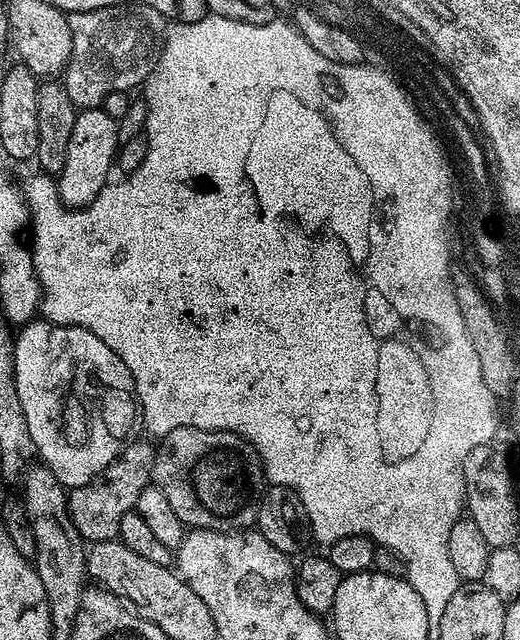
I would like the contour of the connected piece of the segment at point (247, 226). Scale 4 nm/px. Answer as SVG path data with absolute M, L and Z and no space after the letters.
M203 16L203 17L202 17L202 18L201 18L201 20L200 20L200 21L199 21L199 22L198 22L198 23L196 23L196 24L174 24L174 25L171 25L171 26L170 26L170 27L169 27L169 30L168 30L168 31L167 31L167 33L166 33L166 36L165 36L165 39L164 39L164 48L163 48L163 49L162 49L162 51L161 51L161 52L159 52L159 54L158 54L158 61L157 61L157 63L156 63L156 65L154 65L154 66L153 66L153 68L152 68L152 69L150 69L150 76L149 76L149 79L148 79L148 87L149 87L149 86L150 86L150 98L149 98L149 97L148 97L148 152L146 152L146 153L143 153L143 154L142 154L142 155L141 155L141 158L140 158L140 163L141 163L141 162L142 162L142 167L140 167L140 166L138 166L138 167L136 167L136 168L135 168L135 170L134 170L134 171L132 171L132 172L131 172L131 174L130 174L130 176L131 176L131 178L126 178L126 179L124 179L124 180L123 180L123 182L122 182L122 183L120 183L120 184L119 184L119 186L114 186L114 185L115 185L115 184L108 184L108 185L107 185L107 186L105 186L105 187L104 187L104 188L103 188L103 189L102 189L102 192L101 192L101 193L100 193L100 194L97 194L97 196L96 196L96 197L94 197L94 199L93 199L93 200L92 200L92 201L90 201L90 203L89 203L89 204L87 204L87 206L85 206L85 208L71 208L71 207L69 207L69 206L64 206L64 205L63 205L63 204L62 204L62 199L61 199L61 198L59 198L59 197L58 197L58 195L57 195L57 193L56 193L56 190L55 190L55 187L54 187L54 186L53 186L53 185L50 185L50 186L46 186L46 182L45 182L45 180L46 180L46 181L47 181L47 179L46 179L46 178L45 178L45 177L42 177L42 176L39 176L39 177L40 177L40 178L34 178L34 179L32 179L32 180L31 180L31 182L30 182L30 190L29 190L29 189L28 189L28 205L29 205L29 207L30 207L30 213L31 213L31 215L32 215L32 222L33 222L33 225L35 225L35 224L36 224L36 225L38 225L38 250L37 250L37 246L36 246L36 265L35 265L35 268L34 268L34 274L35 274L35 276L36 276L36 277L38 277L38 282L39 282L39 283L40 283L40 285L42 285L42 300L41 300L41 303L40 303L40 314L41 314L41 317L42 317L42 318L43 318L43 319L45 319L45 321L47 321L47 322L60 322L60 323L63 323L63 324L77 324L77 326L79 326L79 327L80 327L80 328L84 328L84 329L85 329L85 330L93 330L93 331L94 331L94 334L95 334L95 335L96 335L96 336L100 336L100 337L101 337L101 338L102 338L102 339L103 339L103 340L104 340L104 344L108 344L108 345L109 345L109 346L110 346L110 347L111 347L111 348L112 348L112 352L116 352L116 353L117 353L117 354L118 354L118 355L119 355L119 356L120 356L120 360L124 360L124 361L125 361L125 362L126 362L126 367L127 367L127 368L128 368L128 372L132 372L132 380L133 380L133 381L134 381L134 387L135 387L135 388L136 388L136 392L137 392L137 393L138 393L138 405L139 405L139 407L140 407L140 422L141 422L141 425L143 425L143 424L144 424L144 425L146 425L146 426L147 426L147 428L148 428L148 429L150 429L150 430L151 430L151 432L152 432L152 433L154 433L154 434L158 434L158 435L157 435L157 436L164 436L164 435L166 435L166 434L167 434L167 433L168 433L168 432L172 432L172 431L173 431L173 430L175 430L175 429L176 429L176 428L184 428L184 427L185 427L185 426L191 426L191 427L192 427L192 428L200 428L200 429L201 429L201 430L227 430L227 431L228 431L228 432L232 432L232 433L233 433L233 434L239 434L239 436L240 436L240 437L241 437L241 438L243 438L243 439L244 439L244 440L245 440L245 441L246 441L246 442L247 442L247 443L248 443L248 444L249 444L249 446L250 446L250 447L252 447L252 449L253 449L253 450L255 450L255 452L256 452L256 453L257 453L257 454L258 454L258 459L259 459L259 460L260 460L260 461L262 461L262 473L263 473L263 475L264 475L264 478L265 478L265 481L266 481L266 482L267 482L267 483L270 483L270 484L273 484L273 485L276 485L276 486L287 486L287 487L288 487L288 488L289 488L289 489L290 489L290 490L295 490L295 492L296 492L296 493L297 493L297 494L298 494L298 495L299 495L299 496L300 496L300 500L301 500L301 501L302 501L302 503L303 503L303 504L304 504L304 512L308 512L308 530L309 530L309 533L310 533L310 534L311 534L311 535L312 535L312 538L315 538L315 540L316 540L316 541L318 541L318 542L323 542L323 544L329 544L329 543L332 543L332 542L335 542L335 541L336 541L336 540L344 540L344 536L356 536L356 535L357 535L357 534L365 534L365 535L366 535L366 537L368 537L368 538L371 538L371 540L373 540L373 541L374 541L374 543L376 543L376 544L377 544L377 545L378 545L378 546L379 546L379 547L382 547L382 546L387 546L387 548L388 548L388 549L390 549L390 550L391 550L391 552L392 552L392 553L394 553L394 554L398 554L398 558L399 558L399 560L400 560L400 561L402 561L402 562L403 562L403 564L404 564L404 565L406 565L406 571L404 571L404 577L405 577L405 579L406 579L406 581L407 581L407 582L410 582L410 583L411 583L411 584L412 584L412 588L416 588L416 592L420 592L420 598L421 598L421 599L422 599L422 600L424 600L424 608L425 608L425 609L426 609L426 611L427 611L427 612L428 612L428 620L429 620L429 621L430 621L430 623L432 623L432 624L436 624L436 623L437 623L437 622L439 622L439 620L440 620L440 619L442 619L442 617L444 617L444 604L445 604L445 603L446 603L446 600L447 600L447 597L448 597L448 595L449 595L449 593L450 593L450 591L451 591L451 590L455 590L455 588L456 588L456 587L458 587L458 586L459 586L459 585L460 585L460 579L459 579L459 576L458 576L458 573L457 573L457 572L456 572L456 568L452 568L452 560L451 560L451 559L450 559L450 557L448 557L448 532L452 532L452 524L456 524L456 520L457 520L457 519L458 519L458 518L461 518L461 517L463 517L463 514L464 514L464 503L465 503L465 500L466 500L466 481L465 481L465 480L464 480L464 476L463 476L463 475L462 475L462 465L463 465L463 464L464 464L464 460L465 460L465 459L466 459L466 457L467 457L467 456L468 456L468 452L472 452L472 444L471 444L471 443L470 443L470 442L471 442L471 441L472 441L472 440L476 440L476 439L477 439L477 438L478 438L478 435L479 435L479 433L480 433L480 426L479 426L479 427L478 427L478 414L479 414L479 418L480 418L480 407L481 407L481 406L482 406L482 405L483 405L483 396L484 396L484 392L483 392L483 390L482 390L482 377L481 377L481 376L480 376L480 375L479 375L479 374L474 374L474 366L475 366L475 364L476 364L476 360L475 360L475 359L474 359L474 357L473 357L473 351L472 351L472 350L469 350L469 349L468 349L468 343L466 343L466 333L465 333L465 332L460 332L460 320L459 320L459 319L458 319L458 317L456 317L456 314L455 314L455 313L454 313L454 309L453 309L453 308L452 308L452 295L451 295L451 291L450 291L450 289L449 289L449 288L447 288L447 287L446 287L446 284L445 284L445 276L444 276L444 270L445 270L445 268L444 268L444 243L442 243L442 222L443 222L443 221L444 221L444 218L443 218L443 217L442 217L442 213L441 213L441 206L440 206L440 202L438 202L438 174L434 174L434 170L432 170L432 164L434 164L434 158L433 158L433 156L431 156L431 158L428 158L428 160L426 160L426 156L425 156L425 155L424 155L424 153L422 153L422 152L419 152L419 151L418 151L418 134L419 134L419 133L423 133L423 132L424 132L424 127L423 127L423 126L418 126L418 124L416 124L416 120L417 120L417 119L416 119L416 117L415 117L415 118L410 118L410 110L402 110L402 104L401 104L401 103L400 103L400 102L398 102L398 101L396 101L396 100L395 100L395 99L394 99L394 98L393 98L393 97L392 97L392 96L390 96L390 95L391 95L391 92L393 92L393 91L394 91L394 83L393 83L393 82L390 82L390 80L389 80L389 79L388 79L388 78L384 78L384 77L382 77L382 72L381 72L381 71L380 71L380 70L379 70L379 67L378 67L378 66L377 66L377 65L374 65L374 64L372 64L372 66L368 66L368 65L369 65L369 64L361 64L361 65L358 65L358 64L356 64L356 63L354 63L354 64L342 64L342 65L335 65L335 64L334 64L334 62L333 62L333 61L332 61L332 60L328 60L328 59L324 59L324 58L321 58L321 57L319 57L319 54L317 54L317 52L316 52L316 51L315 51L315 50L313 50L313 49L311 49L311 47L310 47L310 45L309 45L309 43L308 43L308 42L307 42L307 41L306 41L306 40L304 40L304 38L303 38L303 35L302 35L302 36L300 36L300 35L298 35L298 34L294 34L294 30L293 30L293 28L292 28L292 27L290 27L290 26L274 26L274 25L278 25L278 24L273 24L273 23L272 23L272 22L271 22L271 21L268 21L268 20L267 20L267 21L264 21L264 22L248 22L248 23L245 23L245 24L240 24L240 23L238 23L238 22L237 22L237 21L236 21L236 20L228 20L228 19L227 19L227 18L220 18L220 17L217 17L217 16Z

